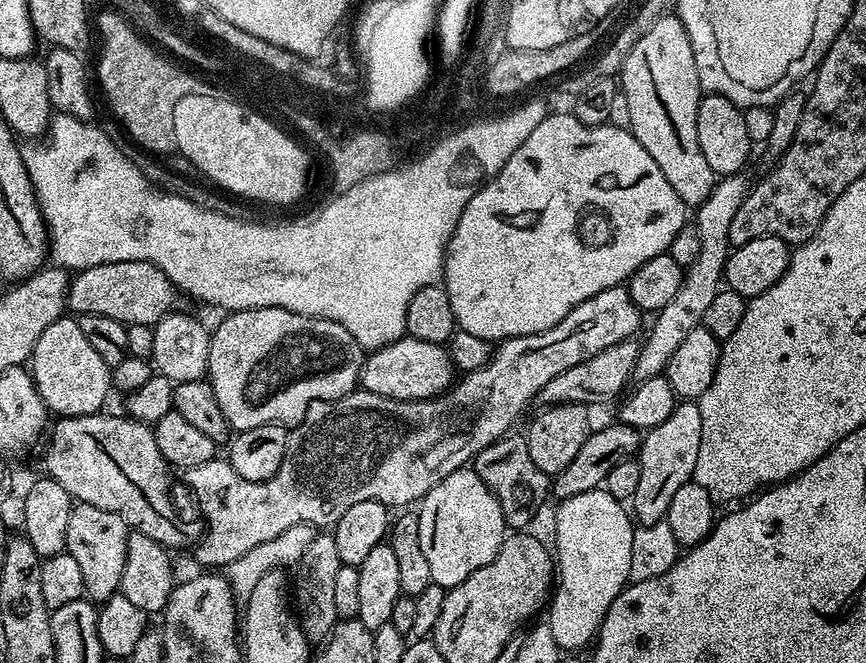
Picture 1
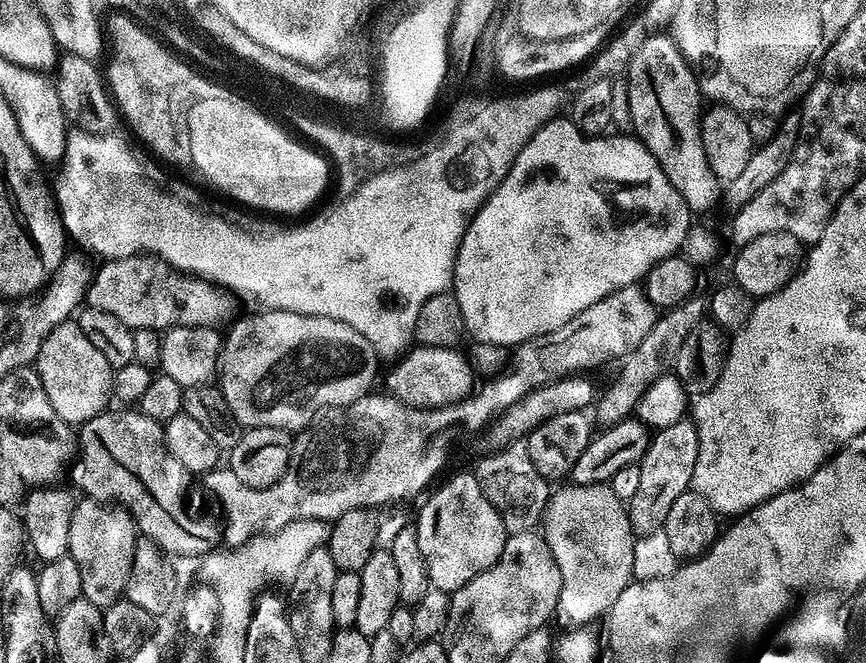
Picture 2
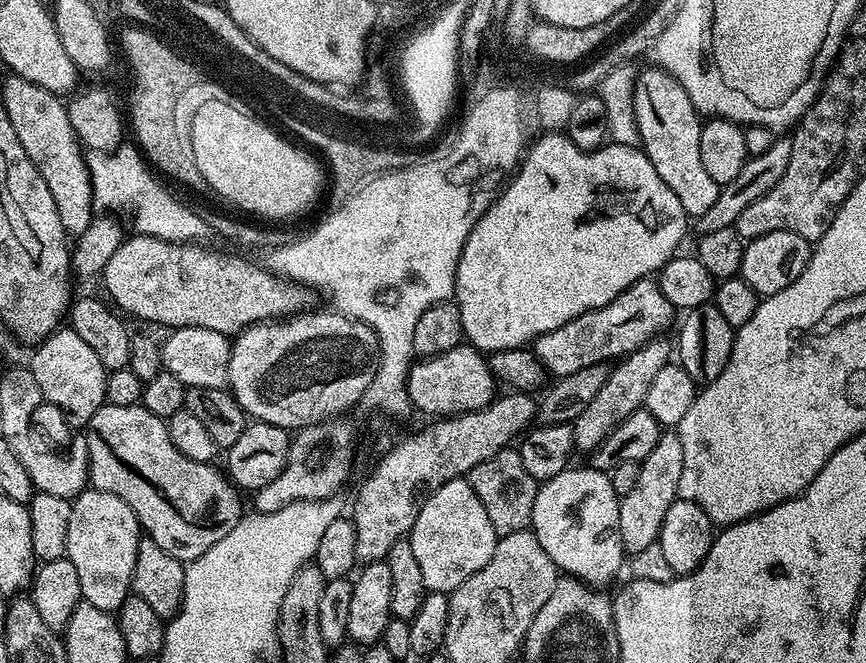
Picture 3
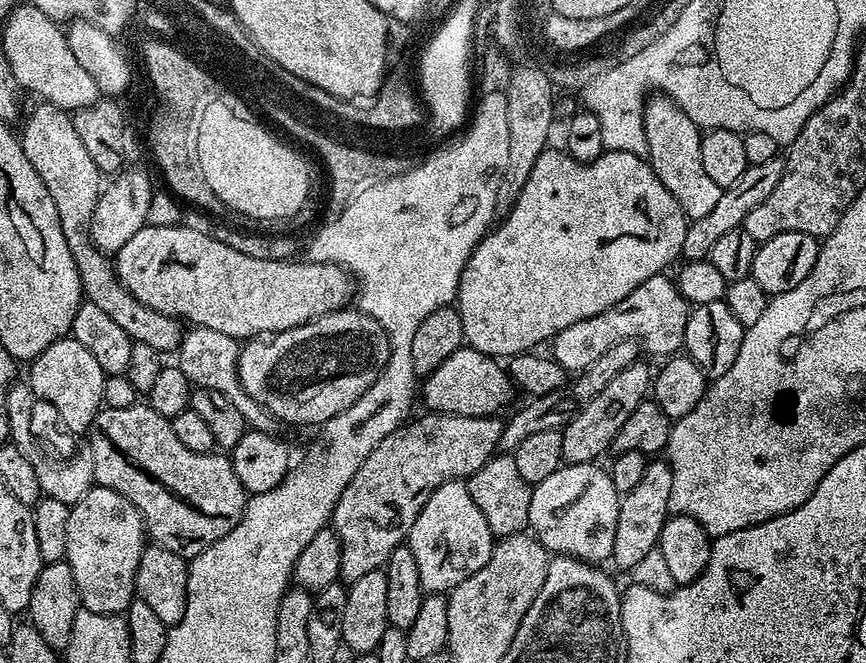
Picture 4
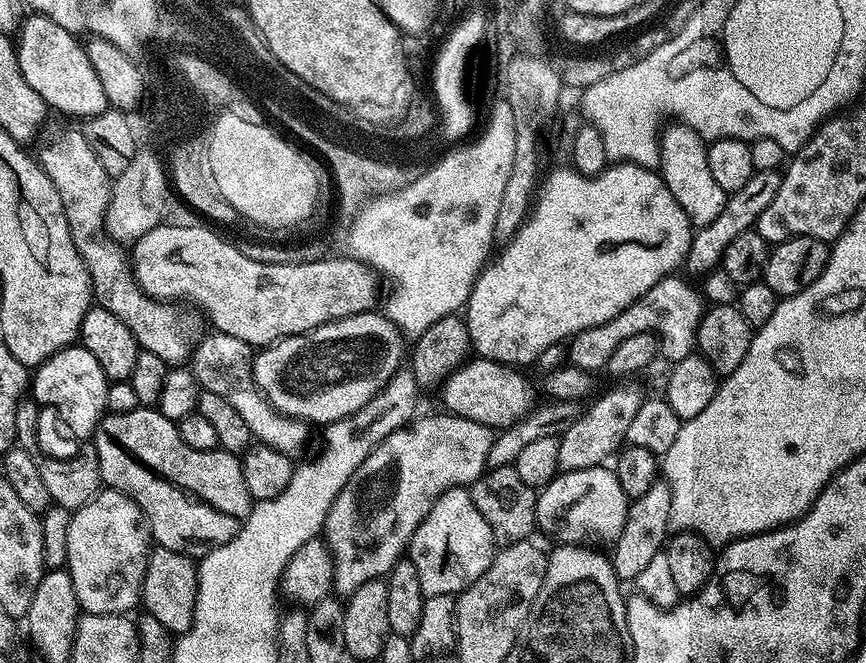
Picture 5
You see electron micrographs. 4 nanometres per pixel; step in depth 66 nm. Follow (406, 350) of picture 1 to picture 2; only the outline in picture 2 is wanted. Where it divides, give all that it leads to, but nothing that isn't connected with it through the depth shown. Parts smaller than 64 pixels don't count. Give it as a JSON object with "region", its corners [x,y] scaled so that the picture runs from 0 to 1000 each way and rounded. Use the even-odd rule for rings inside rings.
{"region":[[[477,523],[452,551],[447,590],[479,615],[513,615],[537,603],[547,590],[547,563],[539,535],[527,525]]]}

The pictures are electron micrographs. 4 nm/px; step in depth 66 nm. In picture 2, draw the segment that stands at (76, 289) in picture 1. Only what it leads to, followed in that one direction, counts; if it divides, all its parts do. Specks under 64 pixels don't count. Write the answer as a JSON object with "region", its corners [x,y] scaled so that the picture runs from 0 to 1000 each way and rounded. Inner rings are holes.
{"region":[[[154,383],[141,386],[135,392],[120,392],[117,400],[117,404],[112,403],[107,409],[99,448],[100,463],[122,468],[122,474],[132,474],[132,480],[136,480],[136,486],[141,486],[147,495],[177,495],[178,499],[188,502],[196,495],[249,495],[258,483],[269,481],[270,446],[263,434],[225,413],[200,407],[184,386]]]}

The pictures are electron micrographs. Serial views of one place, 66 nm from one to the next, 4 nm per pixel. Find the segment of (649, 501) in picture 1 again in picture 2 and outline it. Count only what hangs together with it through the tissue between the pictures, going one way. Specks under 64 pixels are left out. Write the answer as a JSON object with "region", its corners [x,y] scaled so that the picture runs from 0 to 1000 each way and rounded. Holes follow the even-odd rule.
{"region":[[[798,632],[778,637],[778,643],[761,647],[754,658],[758,659],[747,665],[744,689],[737,701],[737,739],[732,744],[732,751],[723,757],[727,793],[734,805],[761,802],[766,798],[769,775],[774,775],[774,763],[778,763],[778,751],[796,741],[801,697],[806,688],[806,658]]]}

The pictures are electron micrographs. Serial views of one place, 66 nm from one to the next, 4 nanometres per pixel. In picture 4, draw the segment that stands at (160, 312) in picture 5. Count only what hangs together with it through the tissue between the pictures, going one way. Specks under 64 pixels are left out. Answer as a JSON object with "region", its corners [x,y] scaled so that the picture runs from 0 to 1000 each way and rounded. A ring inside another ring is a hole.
{"region":[[[42,154],[37,170],[30,175],[21,210],[30,238],[35,238],[35,250],[39,250],[53,287],[58,287],[58,299],[62,299],[62,317],[67,317],[67,335],[72,335],[76,371],[81,371],[81,383],[85,383],[100,457],[114,462],[125,478],[132,480],[155,516],[169,516],[169,522],[178,522],[178,528],[187,534],[202,532],[210,511],[209,484],[159,456],[159,449],[155,449],[155,443],[150,443],[134,418],[130,394],[104,365],[102,348],[111,300],[118,288],[118,261],[109,238],[104,238],[99,220],[95,220],[95,208],[90,208],[90,196],[85,196],[82,173],[61,157]]]}

